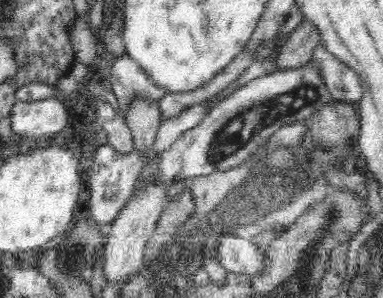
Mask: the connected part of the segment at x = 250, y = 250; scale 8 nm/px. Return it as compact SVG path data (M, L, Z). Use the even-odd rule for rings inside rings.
M227 230L222 231L220 236L216 259L228 272L248 276L263 273L265 249Z

